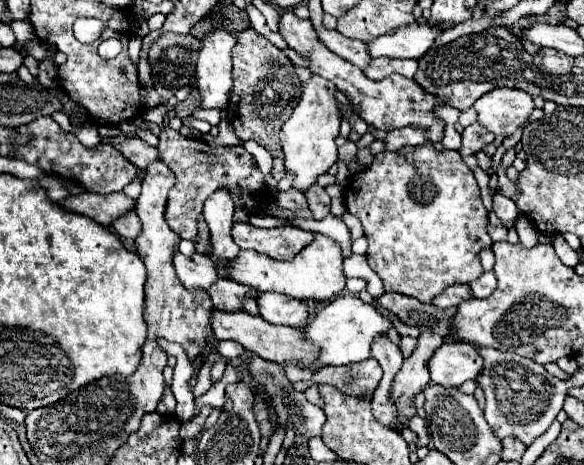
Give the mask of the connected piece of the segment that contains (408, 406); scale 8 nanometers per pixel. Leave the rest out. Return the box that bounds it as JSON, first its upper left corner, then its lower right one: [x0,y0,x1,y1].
[390,332,442,432]

